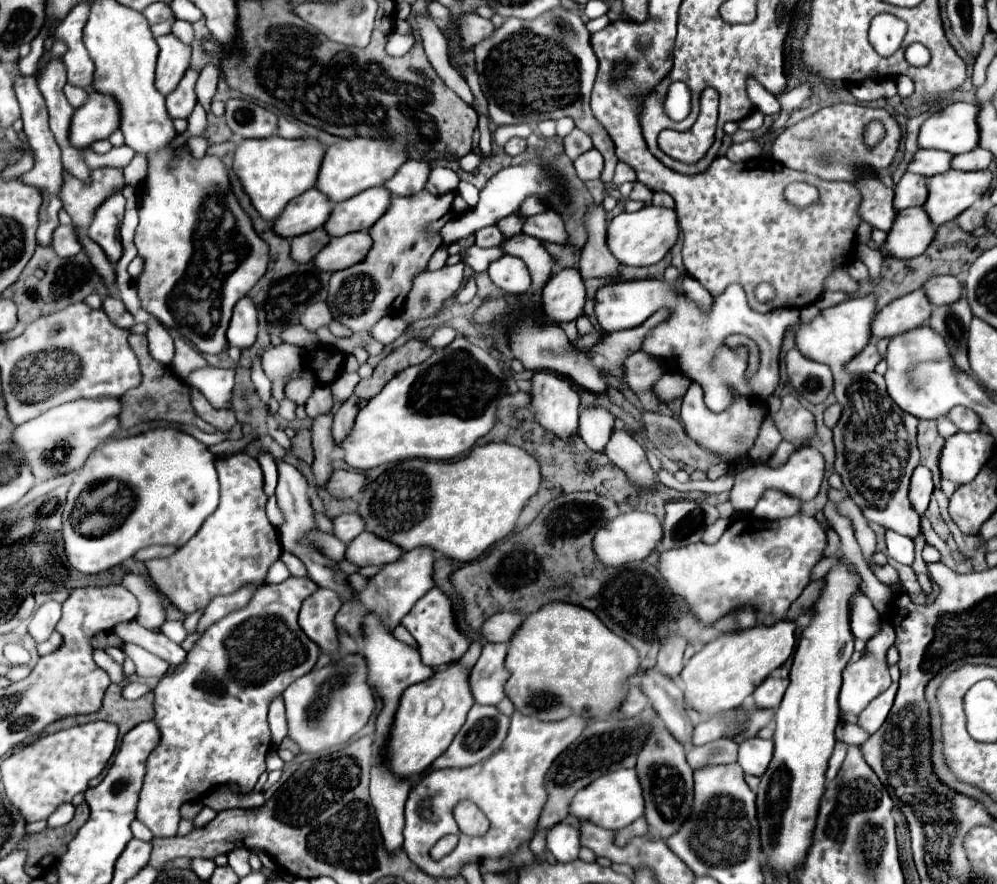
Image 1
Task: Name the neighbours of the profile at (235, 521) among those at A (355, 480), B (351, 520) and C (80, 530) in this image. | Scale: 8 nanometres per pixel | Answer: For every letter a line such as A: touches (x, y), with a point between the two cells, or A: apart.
A: apart
B: apart
C: touches (216, 507)

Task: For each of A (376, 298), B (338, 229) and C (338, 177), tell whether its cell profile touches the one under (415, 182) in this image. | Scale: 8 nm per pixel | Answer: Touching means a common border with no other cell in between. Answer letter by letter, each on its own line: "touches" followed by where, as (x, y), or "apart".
A: touches (407, 196)
B: touches (387, 190)
C: touches (395, 172)

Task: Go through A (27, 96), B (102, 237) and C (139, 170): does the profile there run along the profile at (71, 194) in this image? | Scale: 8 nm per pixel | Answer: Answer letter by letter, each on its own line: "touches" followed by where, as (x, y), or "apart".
A: touches (59, 189)
B: touches (98, 208)
C: touches (124, 177)

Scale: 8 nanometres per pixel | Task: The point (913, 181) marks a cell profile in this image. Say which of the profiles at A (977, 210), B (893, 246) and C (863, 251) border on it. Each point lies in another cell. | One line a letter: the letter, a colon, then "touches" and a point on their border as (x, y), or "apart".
A: apart
B: touches (910, 207)
C: apart

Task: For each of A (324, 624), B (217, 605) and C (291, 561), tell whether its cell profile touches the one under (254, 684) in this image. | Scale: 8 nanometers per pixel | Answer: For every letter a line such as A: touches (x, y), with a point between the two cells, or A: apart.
A: touches (304, 631)
B: touches (232, 611)
C: touches (299, 577)

